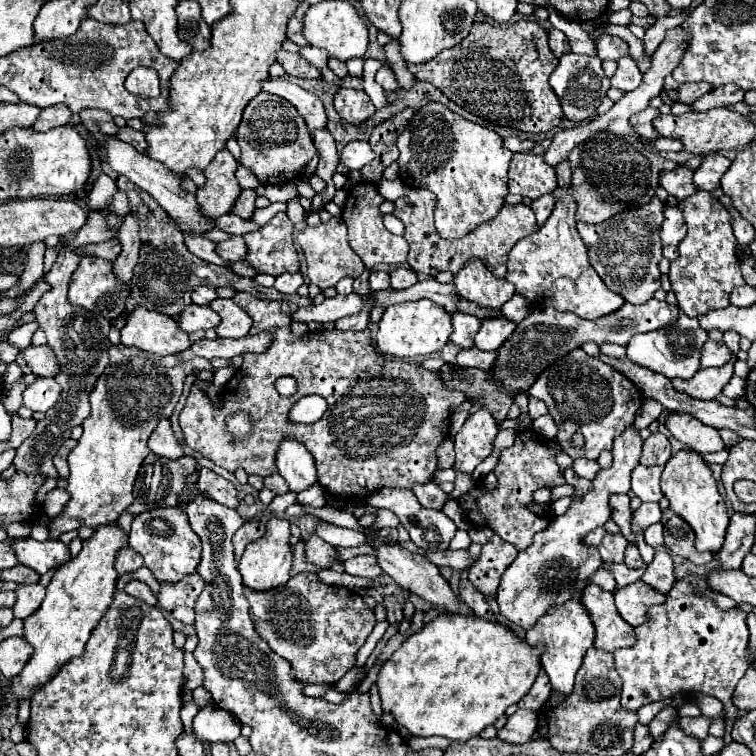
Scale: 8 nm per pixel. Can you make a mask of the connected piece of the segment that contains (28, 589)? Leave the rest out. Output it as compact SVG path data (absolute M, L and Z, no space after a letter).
M20 584L16 590L16 604L14 604L14 616L24 620L30 616L30 612L38 610L38 604L44 600L44 586L42 584Z

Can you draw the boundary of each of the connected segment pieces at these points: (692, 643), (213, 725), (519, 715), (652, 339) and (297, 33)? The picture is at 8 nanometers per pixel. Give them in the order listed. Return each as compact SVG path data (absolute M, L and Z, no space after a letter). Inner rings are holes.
M690 574L678 580L666 602L652 606L648 622L636 628L636 644L614 652L622 676L622 708L638 710L674 694L710 694L724 704L726 718L736 716L732 692L748 670L746 612L738 606L720 610L712 600L696 596L696 588L708 590L708 576Z
M206 706L194 716L194 734L208 742L236 740L240 736L240 722L218 706Z
M516 710L506 726L502 730L498 730L498 738L510 744L522 744L522 742L530 742L536 734L536 726L538 726L538 718L534 710Z
M682 310L678 312L678 322L670 324L674 328L674 344L670 340L670 330L660 328L658 332L644 332L638 334L630 340L628 348L628 358L644 368L650 368L652 372L664 374L666 378L692 378L700 370L700 354L702 354L702 344L708 340L708 332L700 328L698 318L686 316Z
M302 2L302 4L298 6L294 18L292 18L290 24L288 24L288 38L290 38L292 42L296 42L298 46L306 46L306 44L308 44L308 42L304 40L304 34L302 34L302 18L304 18L308 6L310 6L308 2Z

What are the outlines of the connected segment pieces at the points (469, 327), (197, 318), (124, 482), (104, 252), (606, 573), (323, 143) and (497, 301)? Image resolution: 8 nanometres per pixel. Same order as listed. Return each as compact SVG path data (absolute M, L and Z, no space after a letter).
M456 312L456 314L452 314L452 324L454 324L454 332L452 332L450 340L460 348L472 348L474 336L480 328L480 318Z
M190 304L180 316L178 316L178 326L184 332L196 332L196 330L208 330L216 328L220 324L220 316L210 308L210 306L196 306Z
M114 344L110 348L110 362L102 376L96 380L94 390L90 392L90 416L82 422L82 436L78 440L78 446L70 452L68 464L70 464L70 476L68 476L68 486L66 490L72 494L68 504L64 506L62 514L56 516L50 522L50 538L58 538L62 532L76 530L80 526L90 526L96 528L100 524L114 524L118 516L132 504L134 496L134 480L140 470L140 464L144 458L150 454L148 448L148 438L154 432L156 424L162 418L170 418L174 406L178 404L182 396L182 386L184 378L192 374L195 369L213 371L209 360L201 357L192 360L182 360L180 354L170 354L170 356L154 356L150 352L142 352L136 348L126 348L122 344Z
M108 240L108 242L90 244L90 246L82 248L82 254L84 256L100 256L100 258L106 258L106 260L116 260L120 250L122 250L120 240Z
M600 566L600 568L596 570L596 574L592 576L592 582L598 584L600 588L604 588L604 590L610 590L610 592L616 588L616 580L614 580L612 572L610 572L606 566Z
M322 130L322 132L314 132L314 144L316 144L316 150L320 154L320 164L318 164L318 170L316 174L326 182L326 188L322 192L322 198L324 200L332 200L334 198L334 182L332 182L332 176L336 172L336 166L338 166L338 152L336 152L336 144L334 144L334 138L328 130Z
M468 260L458 274L454 274L456 290L462 298L486 308L500 308L514 296L514 286L488 272L482 260Z

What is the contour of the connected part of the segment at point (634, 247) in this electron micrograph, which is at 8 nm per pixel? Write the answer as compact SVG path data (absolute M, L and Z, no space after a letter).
M656 196L644 206L620 212L602 224L576 222L576 230L588 248L590 264L596 268L602 282L630 304L648 302L660 288L658 262L662 260L660 228L664 220L664 202Z

